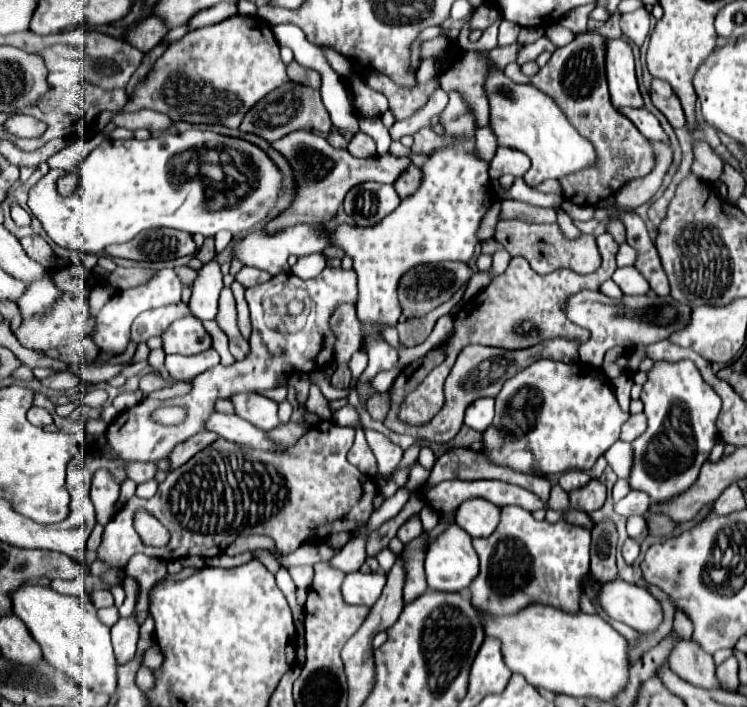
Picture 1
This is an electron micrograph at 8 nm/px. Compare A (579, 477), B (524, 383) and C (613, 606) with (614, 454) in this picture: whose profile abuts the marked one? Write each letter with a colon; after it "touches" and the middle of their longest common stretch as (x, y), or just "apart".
A: apart
B: touches (609, 448)
C: apart

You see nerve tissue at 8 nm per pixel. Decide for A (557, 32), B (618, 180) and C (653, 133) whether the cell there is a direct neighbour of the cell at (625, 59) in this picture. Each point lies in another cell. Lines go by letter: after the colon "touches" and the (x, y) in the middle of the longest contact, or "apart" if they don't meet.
A: apart
B: touches (607, 80)
C: touches (632, 108)

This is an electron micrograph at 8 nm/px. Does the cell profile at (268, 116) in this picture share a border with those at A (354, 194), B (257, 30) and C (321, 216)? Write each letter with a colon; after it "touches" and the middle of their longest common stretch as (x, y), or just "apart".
A: apart
B: touches (260, 101)
C: touches (297, 129)

